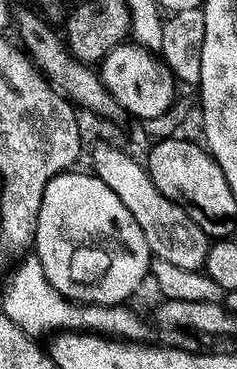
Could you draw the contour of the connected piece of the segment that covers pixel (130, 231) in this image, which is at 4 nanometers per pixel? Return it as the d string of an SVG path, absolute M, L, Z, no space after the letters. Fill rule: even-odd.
M65 172L54 176L42 192L42 208L38 208L38 224L34 253L42 264L46 280L63 298L89 306L119 306L149 277L153 255L134 216L122 200L92 172Z

